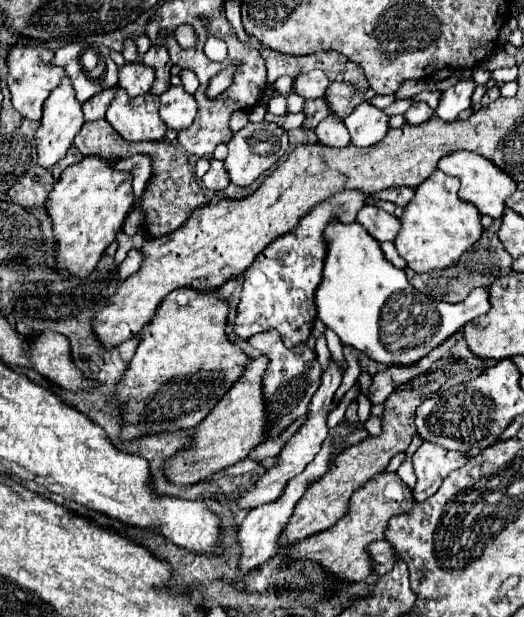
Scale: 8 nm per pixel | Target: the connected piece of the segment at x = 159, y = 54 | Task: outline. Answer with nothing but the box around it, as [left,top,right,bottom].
[144,48,172,96]

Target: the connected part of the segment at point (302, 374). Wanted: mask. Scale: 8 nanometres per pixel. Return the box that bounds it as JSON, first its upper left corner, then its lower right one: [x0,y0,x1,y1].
[248,332,322,440]

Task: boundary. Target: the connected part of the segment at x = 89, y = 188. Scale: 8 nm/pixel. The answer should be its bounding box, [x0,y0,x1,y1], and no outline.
[44,156,132,278]

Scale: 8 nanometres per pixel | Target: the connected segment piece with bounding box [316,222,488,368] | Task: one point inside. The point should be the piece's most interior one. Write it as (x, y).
(372, 307)

